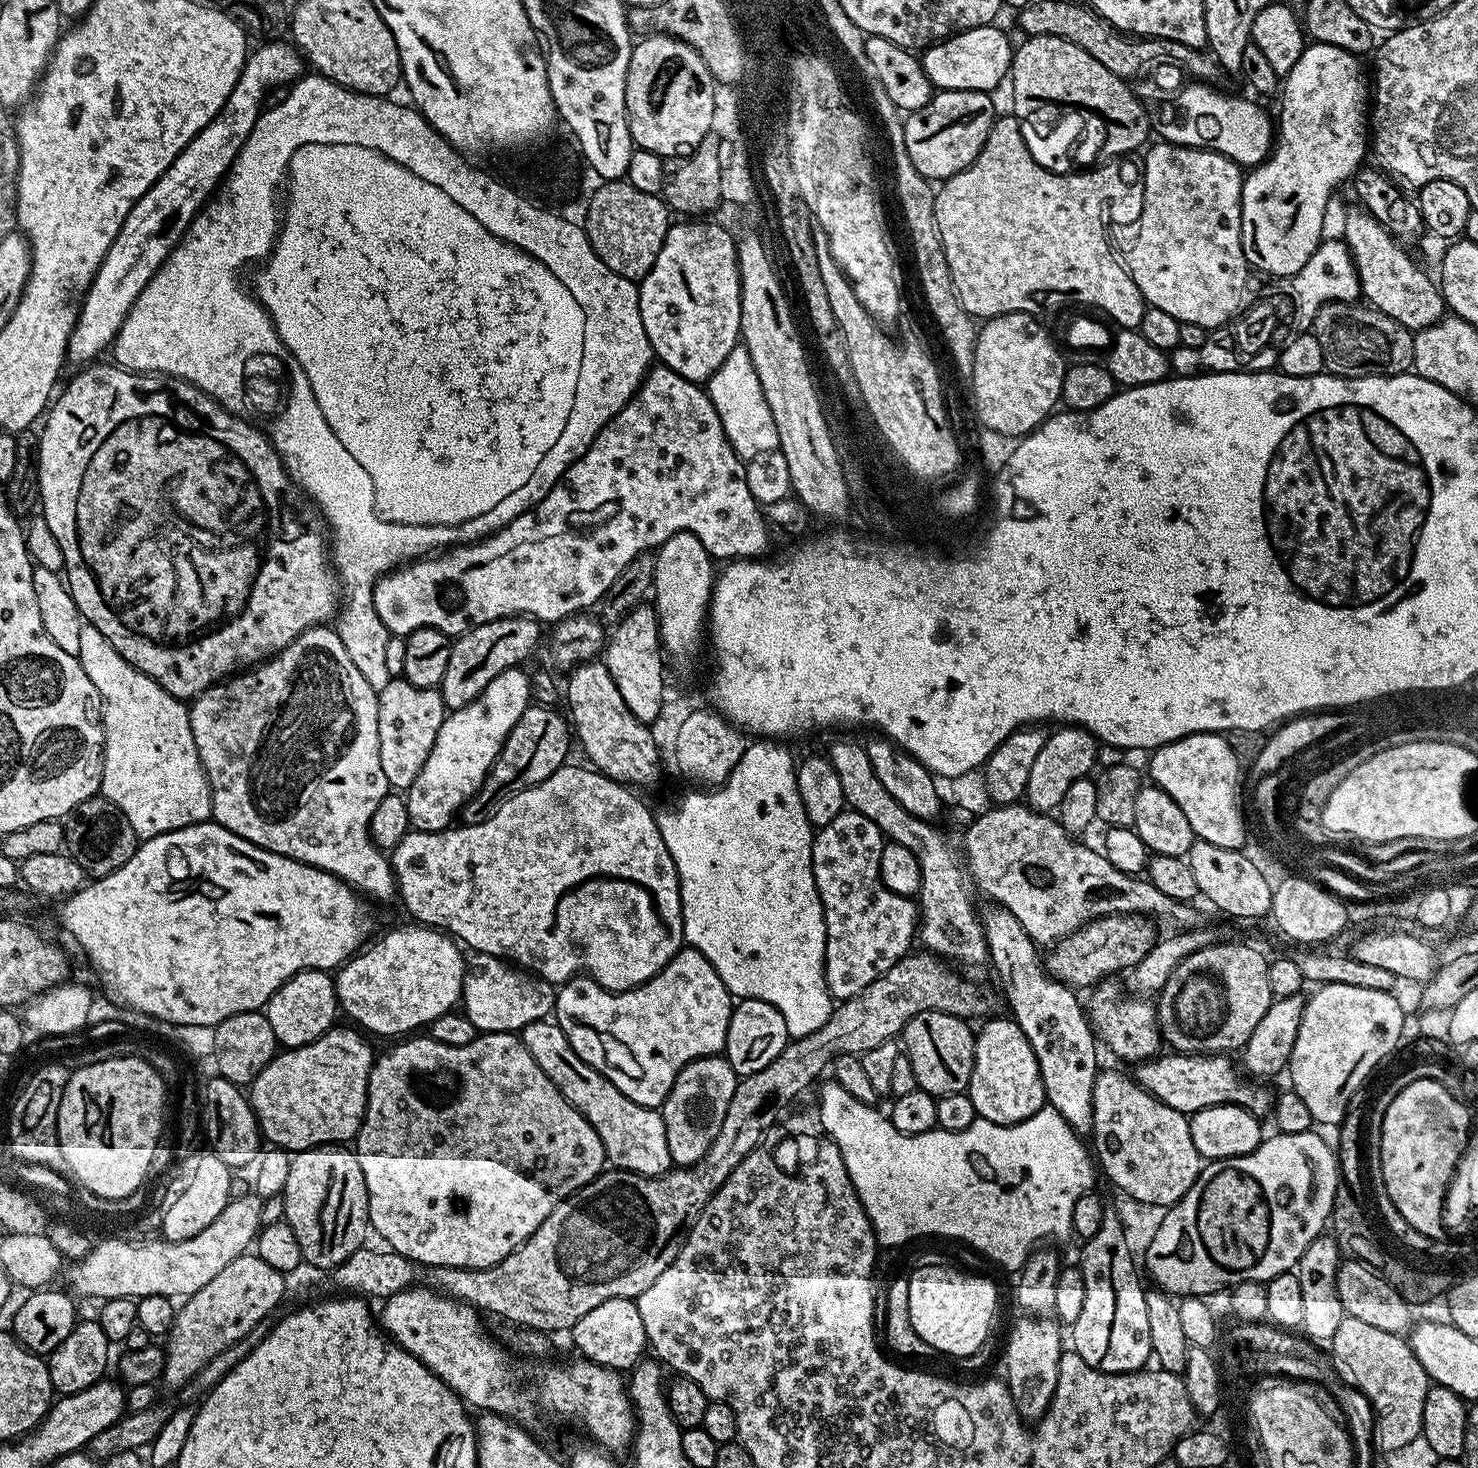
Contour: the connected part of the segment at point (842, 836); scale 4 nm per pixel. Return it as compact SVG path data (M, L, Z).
M843 810L815 833L812 842L812 873L824 907L828 941L824 944L822 983L837 1001L856 996L890 966L909 955L918 932L918 908L909 897L889 890L880 877L884 833L866 818Z

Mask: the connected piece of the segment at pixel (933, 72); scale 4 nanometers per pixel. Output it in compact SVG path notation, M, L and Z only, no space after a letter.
M983 24L980 28L967 28L964 32L958 32L934 44L930 48L923 49L922 67L928 75L928 81L933 89L949 92L950 90L970 90L971 92L991 93L1000 83L1005 83L1012 67L1013 41L1008 41L1008 36L1002 29L992 24Z

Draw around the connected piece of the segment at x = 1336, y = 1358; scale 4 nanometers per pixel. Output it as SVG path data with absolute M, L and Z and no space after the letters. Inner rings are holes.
M1344 1315L1330 1342L1330 1359L1341 1380L1354 1386L1372 1406L1374 1444L1384 1452L1396 1452L1412 1444L1422 1432L1422 1410L1430 1387L1428 1375L1412 1353L1411 1343L1403 1335L1387 1333Z

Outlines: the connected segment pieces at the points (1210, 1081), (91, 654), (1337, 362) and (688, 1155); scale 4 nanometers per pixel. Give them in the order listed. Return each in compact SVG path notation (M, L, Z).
M1171 1054L1172 1056L1160 1056L1157 1060L1145 1059L1137 1063L1134 1070L1134 1079L1136 1083L1141 1084L1144 1089L1156 1096L1166 1106L1174 1110L1191 1114L1202 1110L1203 1108L1213 1108L1216 1104L1239 1104L1242 1108L1256 1110L1259 1104L1264 1104L1268 1096L1259 1088L1259 1083L1243 1084L1238 1077L1232 1073L1232 1064L1228 1061L1229 1057L1224 1054Z
M87 622L82 626L79 661L86 678L94 682L102 701L104 721L104 773L100 783L102 796L113 803L129 819L140 838L173 832L187 824L202 824L212 820L212 788L198 754L185 701L171 696L157 680L142 674L101 632Z
M1360 302L1324 304L1316 311L1310 332L1318 338L1318 346L1322 346L1324 372L1330 376L1340 376L1344 380L1397 376L1409 371L1414 362L1414 334L1411 330L1377 308Z
M720 1054L701 1056L680 1069L662 1105L664 1133L673 1165L695 1166L703 1160L708 1153L708 1147L720 1133L737 1083L736 1071Z

